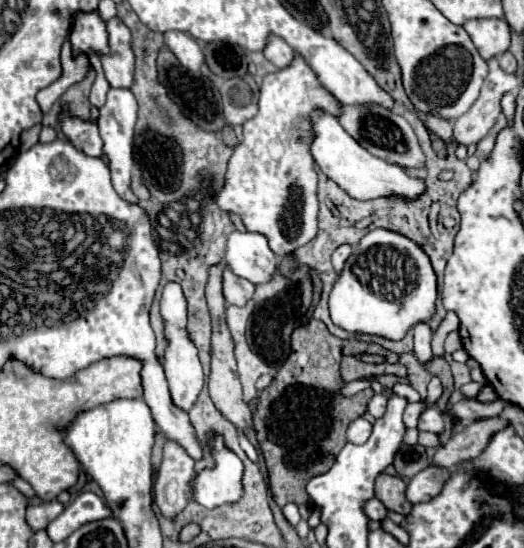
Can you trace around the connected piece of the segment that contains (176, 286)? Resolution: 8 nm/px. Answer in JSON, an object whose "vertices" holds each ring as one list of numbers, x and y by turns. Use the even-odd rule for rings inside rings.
{"vertices":[[167,282,161,296,161,316,165,326,167,350,165,350,165,374,169,380,169,390,175,406,189,412,195,404,201,388,203,388,203,368,197,356,197,348,187,332,187,300,183,296,183,288,179,282]]}

